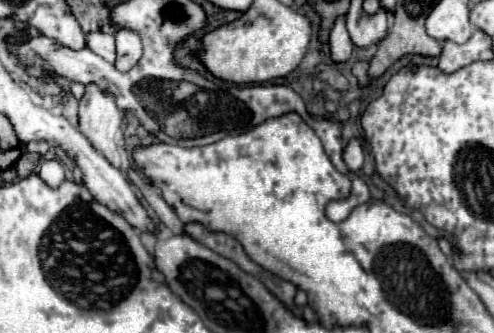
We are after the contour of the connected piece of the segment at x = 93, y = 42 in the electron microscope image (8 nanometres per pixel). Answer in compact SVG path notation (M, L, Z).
M88 33L86 35L86 45L110 63L116 61L115 41L115 36L109 33Z

